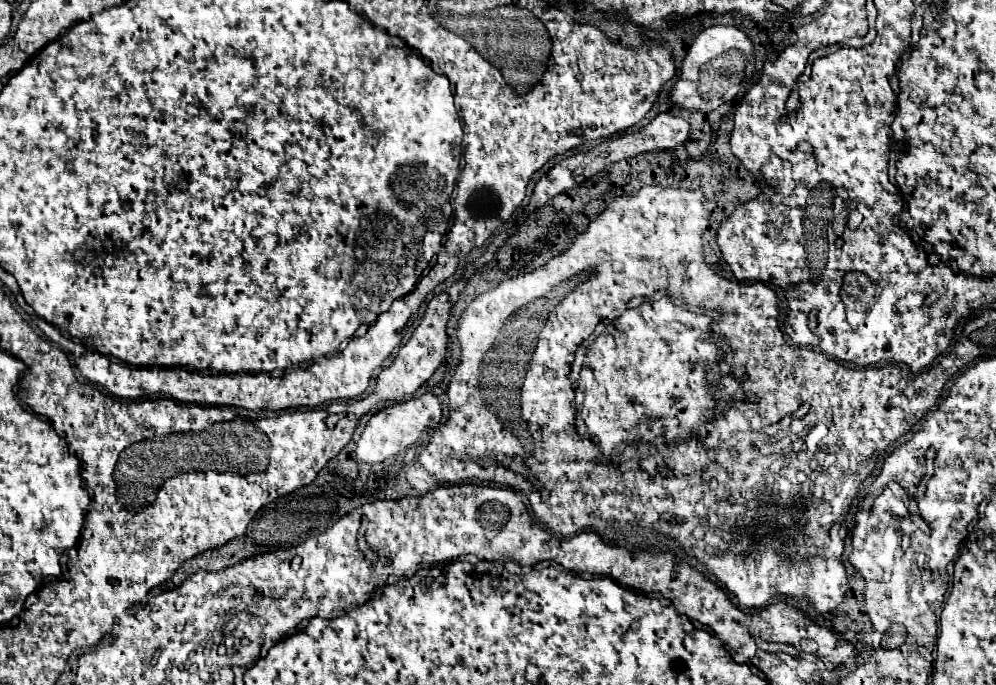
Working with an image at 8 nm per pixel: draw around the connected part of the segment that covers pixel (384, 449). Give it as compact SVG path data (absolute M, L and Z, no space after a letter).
M426 392L420 398L412 398L408 402L388 406L368 420L364 432L358 440L358 446L356 446L356 460L366 462L366 464L384 462L386 458L402 452L408 446L412 446L424 430L438 426L440 420L442 420L440 400L432 392Z

